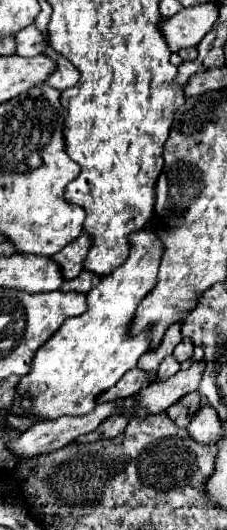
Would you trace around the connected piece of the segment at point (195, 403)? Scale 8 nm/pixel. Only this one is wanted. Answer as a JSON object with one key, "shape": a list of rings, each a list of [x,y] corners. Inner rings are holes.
{"shape":[[[193,391],[193,393],[187,393],[185,397],[181,397],[177,403],[173,403],[169,409],[167,409],[167,415],[173,419],[175,425],[179,427],[187,427],[193,419],[193,415],[197,415],[197,411],[201,409],[201,395],[199,391]]]}

